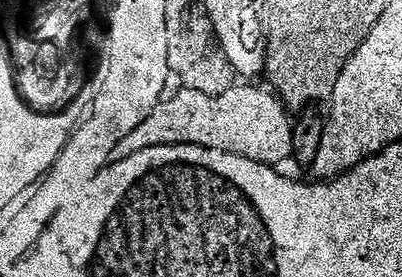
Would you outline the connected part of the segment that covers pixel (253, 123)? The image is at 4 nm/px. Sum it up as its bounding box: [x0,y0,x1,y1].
[111,84,294,166]

